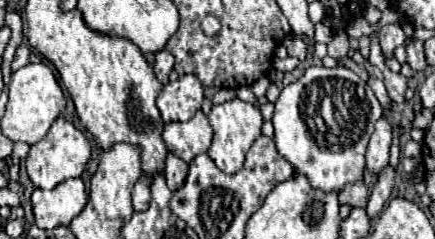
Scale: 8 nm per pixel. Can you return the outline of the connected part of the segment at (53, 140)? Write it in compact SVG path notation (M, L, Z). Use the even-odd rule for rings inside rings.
M59 117L51 125L45 139L31 145L31 151L27 155L27 173L35 187L53 189L71 177L79 177L83 173L89 157L91 157L91 147L89 147L87 137L79 129L75 129L71 123L67 123L63 117Z

